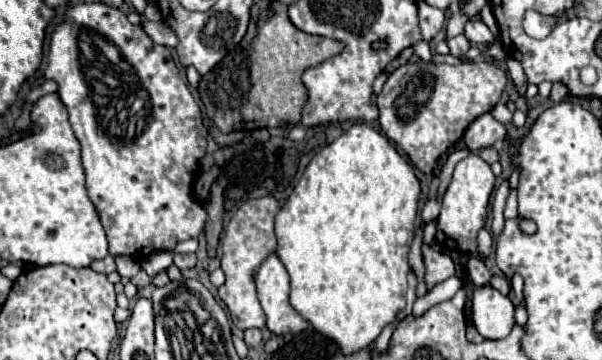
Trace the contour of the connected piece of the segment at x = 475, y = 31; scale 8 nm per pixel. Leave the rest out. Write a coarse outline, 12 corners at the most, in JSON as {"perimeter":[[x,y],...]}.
{"perimeter":[[469,20],[463,34],[473,44],[491,44],[491,30],[481,20]]}

